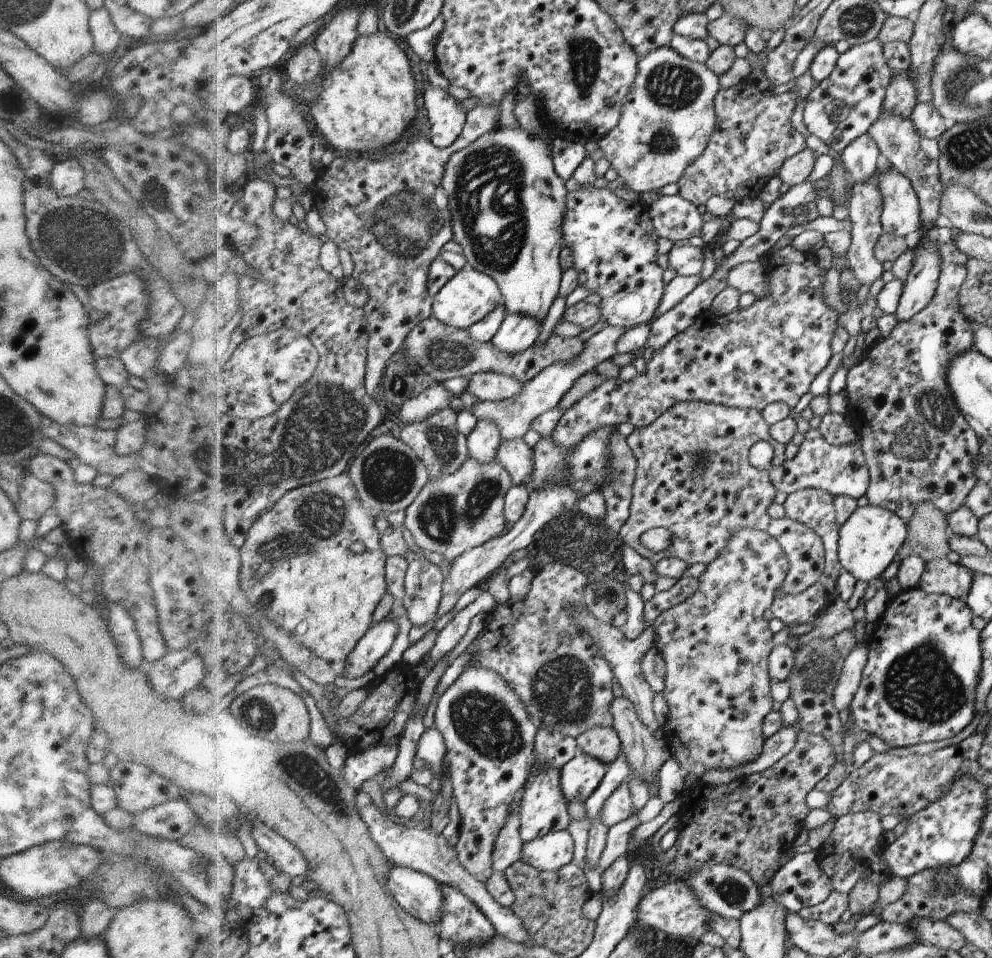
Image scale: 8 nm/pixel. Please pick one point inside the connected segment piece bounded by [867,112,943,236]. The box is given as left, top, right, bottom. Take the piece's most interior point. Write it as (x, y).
(917, 157)

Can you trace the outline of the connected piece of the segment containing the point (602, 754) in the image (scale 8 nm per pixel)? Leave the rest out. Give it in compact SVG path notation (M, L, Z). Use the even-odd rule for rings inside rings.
M604 726L590 728L588 732L577 736L576 742L578 750L607 765L611 765L622 752L622 741L618 733Z

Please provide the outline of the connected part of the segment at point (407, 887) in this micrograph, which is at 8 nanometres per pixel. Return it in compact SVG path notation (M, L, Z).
M395 865L388 886L412 916L440 926L446 908L442 883L425 872Z

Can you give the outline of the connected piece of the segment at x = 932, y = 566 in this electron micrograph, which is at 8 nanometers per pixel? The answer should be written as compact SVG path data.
M947 557L934 558L925 562L924 574L918 582L918 588L924 593L948 594L952 598L966 600L974 576L975 572L950 562Z

